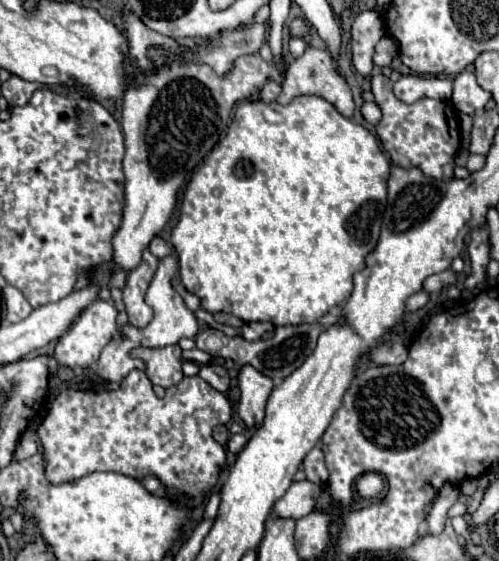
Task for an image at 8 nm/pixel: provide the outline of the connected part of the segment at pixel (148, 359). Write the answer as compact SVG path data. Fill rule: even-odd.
M179 344L163 346L163 348L133 348L129 352L133 358L141 358L145 362L147 378L163 388L175 386L183 379L182 349Z

